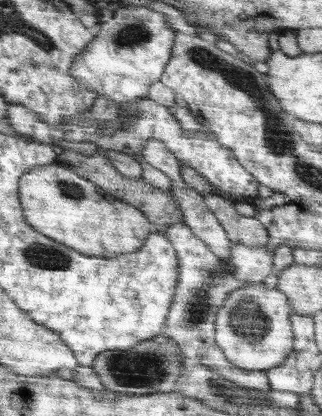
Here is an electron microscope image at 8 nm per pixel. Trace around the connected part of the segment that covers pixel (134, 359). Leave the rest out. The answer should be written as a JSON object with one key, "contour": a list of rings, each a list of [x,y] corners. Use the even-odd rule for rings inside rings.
{"contour":[[[161,334],[143,340],[127,350],[107,350],[94,360],[93,369],[99,376],[101,384],[119,396],[139,394],[155,394],[155,392],[171,392],[177,378],[182,378],[189,366],[179,348],[170,338]],[[161,340],[161,342],[159,342]]]}

